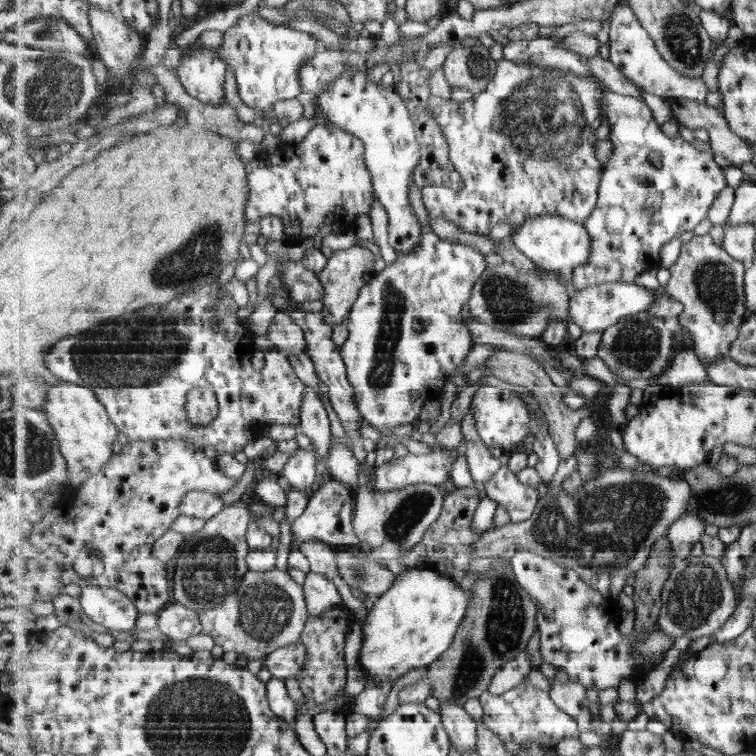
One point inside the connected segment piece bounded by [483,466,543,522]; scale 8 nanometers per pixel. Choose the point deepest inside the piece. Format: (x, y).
(519, 500)

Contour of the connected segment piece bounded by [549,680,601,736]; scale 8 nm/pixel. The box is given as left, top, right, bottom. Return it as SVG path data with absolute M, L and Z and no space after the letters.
M555 680L550 685L549 694L561 710L565 710L567 714L571 714L579 722L581 732L596 732L600 736L601 732L593 729L592 702L589 702L589 698L587 698L587 689L587 687L582 686L577 680L570 681L569 683Z

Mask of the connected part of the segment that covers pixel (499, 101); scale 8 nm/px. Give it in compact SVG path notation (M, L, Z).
M501 58L498 62L497 75L488 88L477 94L473 101L467 103L459 103L458 101L440 98L434 96L430 99L428 111L433 114L434 120L439 122L443 128L443 133L447 137L452 162L463 176L464 188L459 191L450 190L444 187L426 187L422 190L424 205L426 206L430 216L443 217L451 221L459 229L478 235L487 235L501 220L506 220L511 226L510 236L513 236L513 231L523 225L527 219L540 217L545 215L553 215L565 217L574 220L578 223L584 223L594 212L598 206L598 191L600 188L601 177L603 177L603 169L605 166L597 160L595 156L595 130L601 126L603 122L602 113L600 112L600 100L604 98L601 82L597 78L590 77L589 79L581 79L579 76L572 73L564 74L548 69L541 69L536 65L527 65L526 63L516 64L508 59Z

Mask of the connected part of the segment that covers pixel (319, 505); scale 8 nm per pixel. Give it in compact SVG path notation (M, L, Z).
M325 477L312 494L304 512L293 522L293 534L289 552L307 542L323 542L334 547L349 547L358 550L358 535L354 530L356 500L353 491L344 483Z

